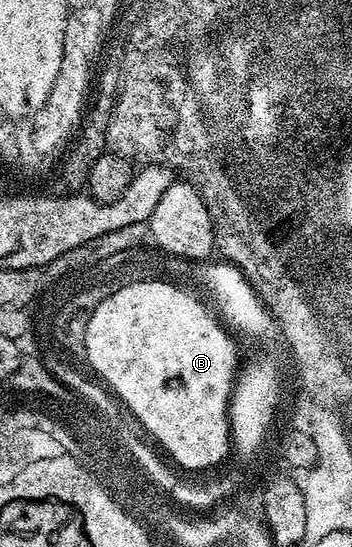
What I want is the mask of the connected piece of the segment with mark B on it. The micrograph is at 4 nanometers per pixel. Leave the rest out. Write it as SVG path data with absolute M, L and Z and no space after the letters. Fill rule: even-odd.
M148 278L145 282L135 282L131 286L123 286L119 290L111 292L110 296L103 298L101 302L93 308L86 326L86 336L83 343L85 356L89 359L89 364L102 376L104 387L111 390L112 395L131 415L141 424L144 431L154 436L163 447L169 451L168 459L178 468L213 468L216 469L221 459L231 452L230 426L229 426L229 401L233 393L234 380L237 379L239 371L239 361L237 362L237 348L233 345L233 340L221 329L222 321L216 315L212 316L195 297L189 292L184 292L181 288L176 288L165 278Z

